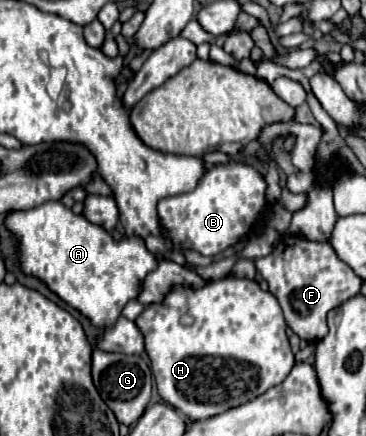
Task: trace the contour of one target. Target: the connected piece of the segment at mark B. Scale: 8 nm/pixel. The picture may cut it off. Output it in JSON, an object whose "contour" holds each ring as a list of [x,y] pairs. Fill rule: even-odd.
{"contour":[[[241,161],[215,165],[195,191],[163,199],[157,209],[163,227],[169,231],[169,239],[179,249],[195,249],[205,257],[217,257],[245,237],[253,223],[263,219],[263,211],[267,209],[265,179],[255,167]]]}

